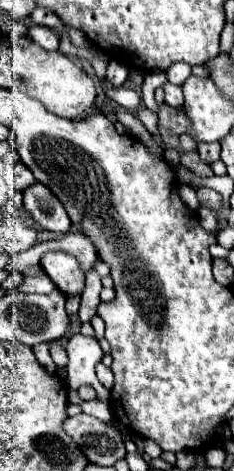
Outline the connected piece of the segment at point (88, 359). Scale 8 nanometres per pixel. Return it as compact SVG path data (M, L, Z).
M73 335L65 345L69 363L67 363L67 383L71 389L79 389L81 385L91 385L97 391L97 399L107 401L109 391L99 383L95 375L95 365L101 361L103 351L95 337Z

